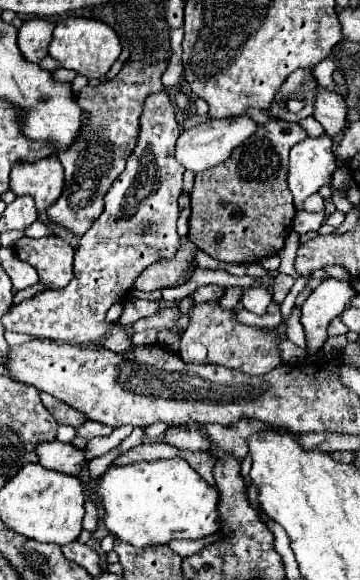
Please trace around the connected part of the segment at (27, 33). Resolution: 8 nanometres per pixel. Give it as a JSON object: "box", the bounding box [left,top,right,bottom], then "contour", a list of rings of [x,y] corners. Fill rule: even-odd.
{"box":[17,18,55,62],"contour":[[[45,18],[25,20],[19,28],[17,46],[27,62],[39,62],[47,56],[47,46],[51,42],[51,32],[55,24]]]}

